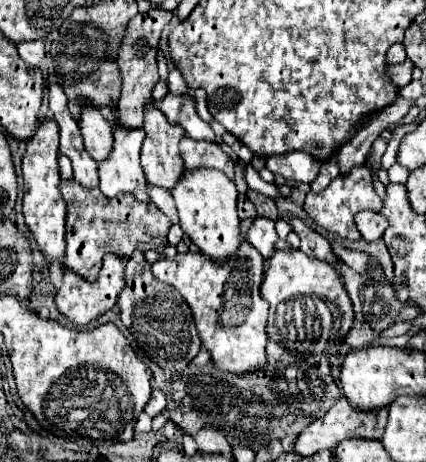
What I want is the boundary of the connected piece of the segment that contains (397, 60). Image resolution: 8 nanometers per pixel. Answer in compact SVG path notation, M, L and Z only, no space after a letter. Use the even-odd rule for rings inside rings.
M393 44L393 46L387 50L387 62L389 62L389 64L401 64L405 58L407 58L407 54L405 54L403 44Z

